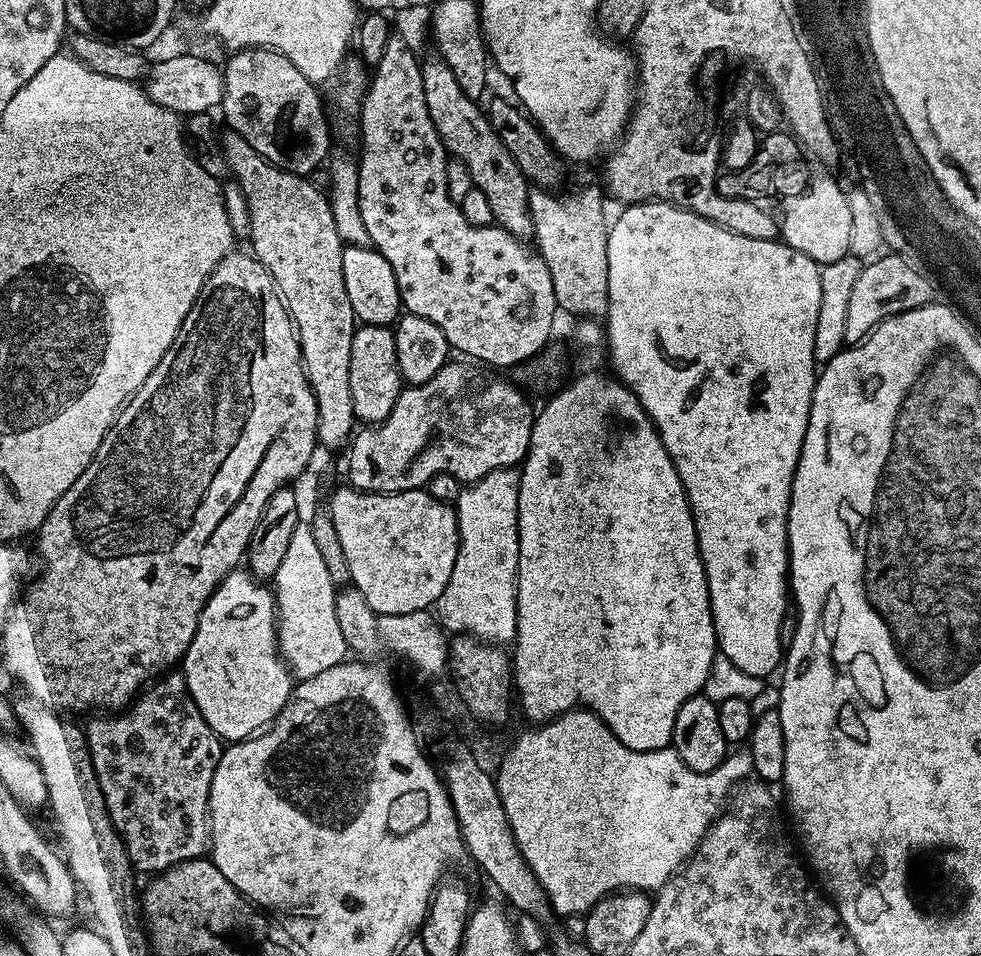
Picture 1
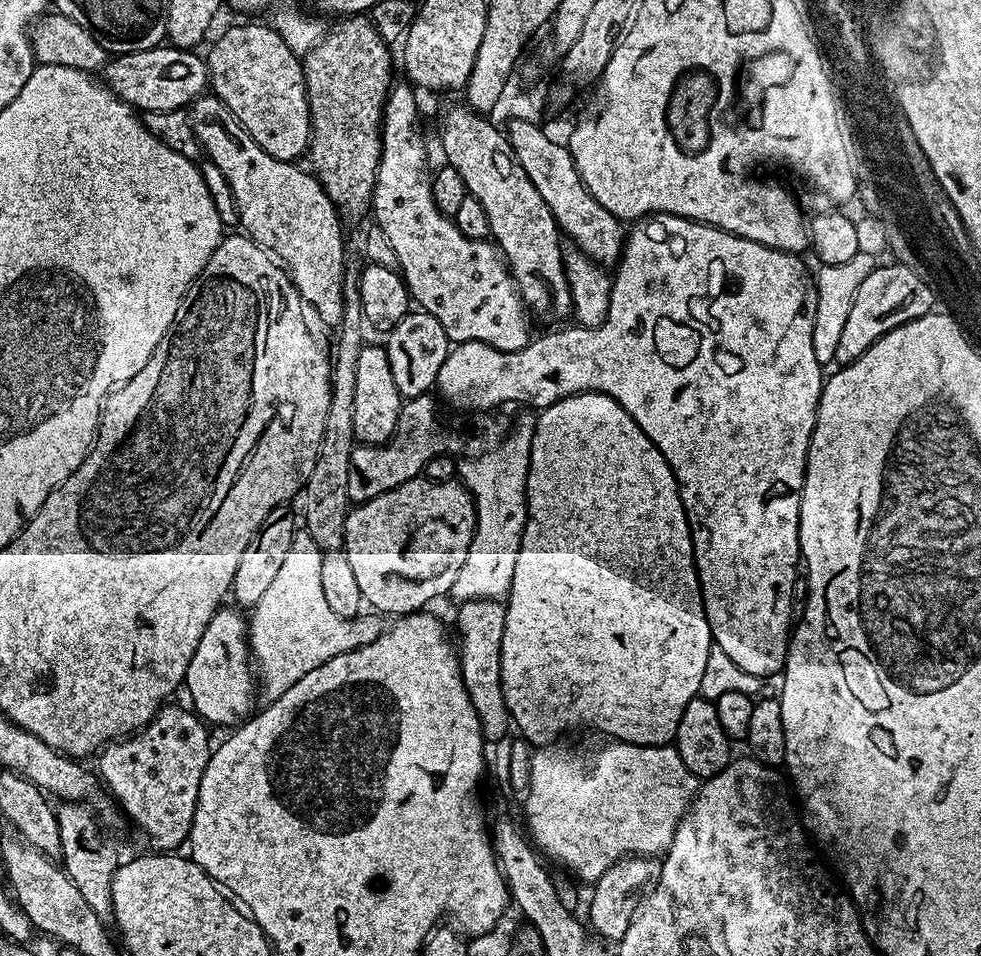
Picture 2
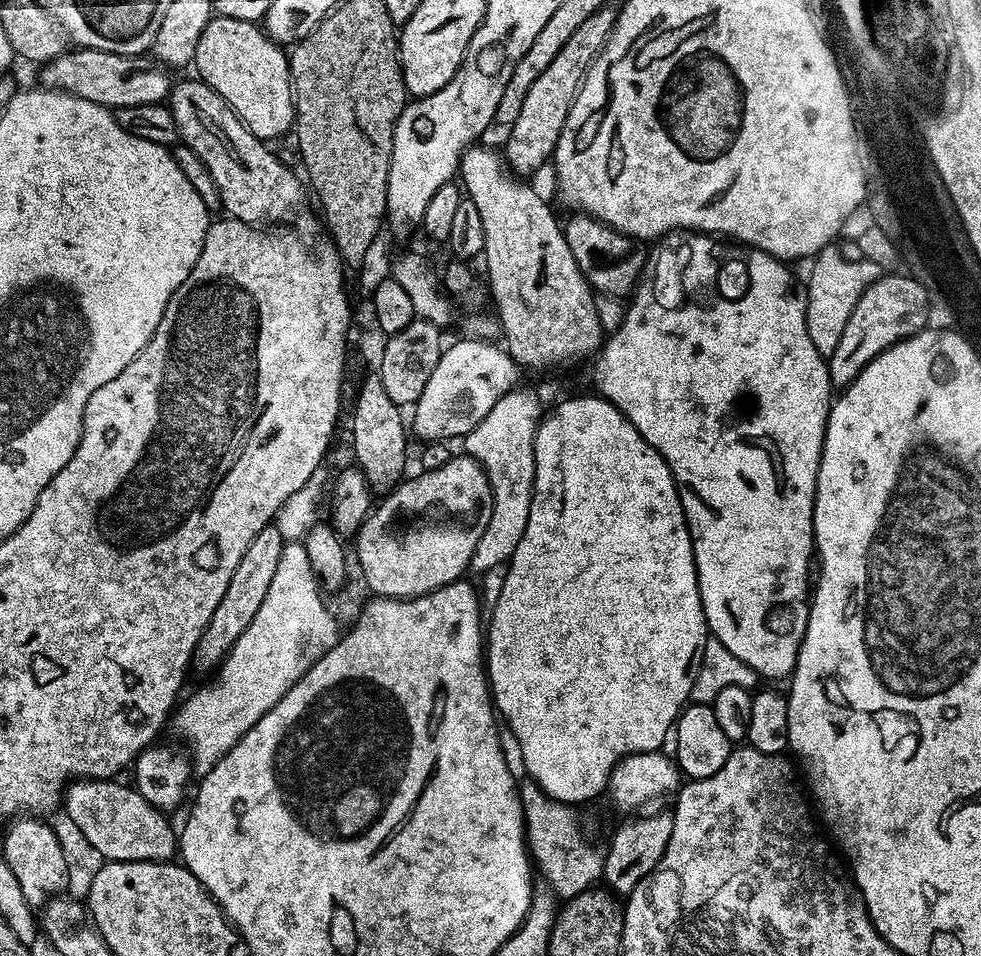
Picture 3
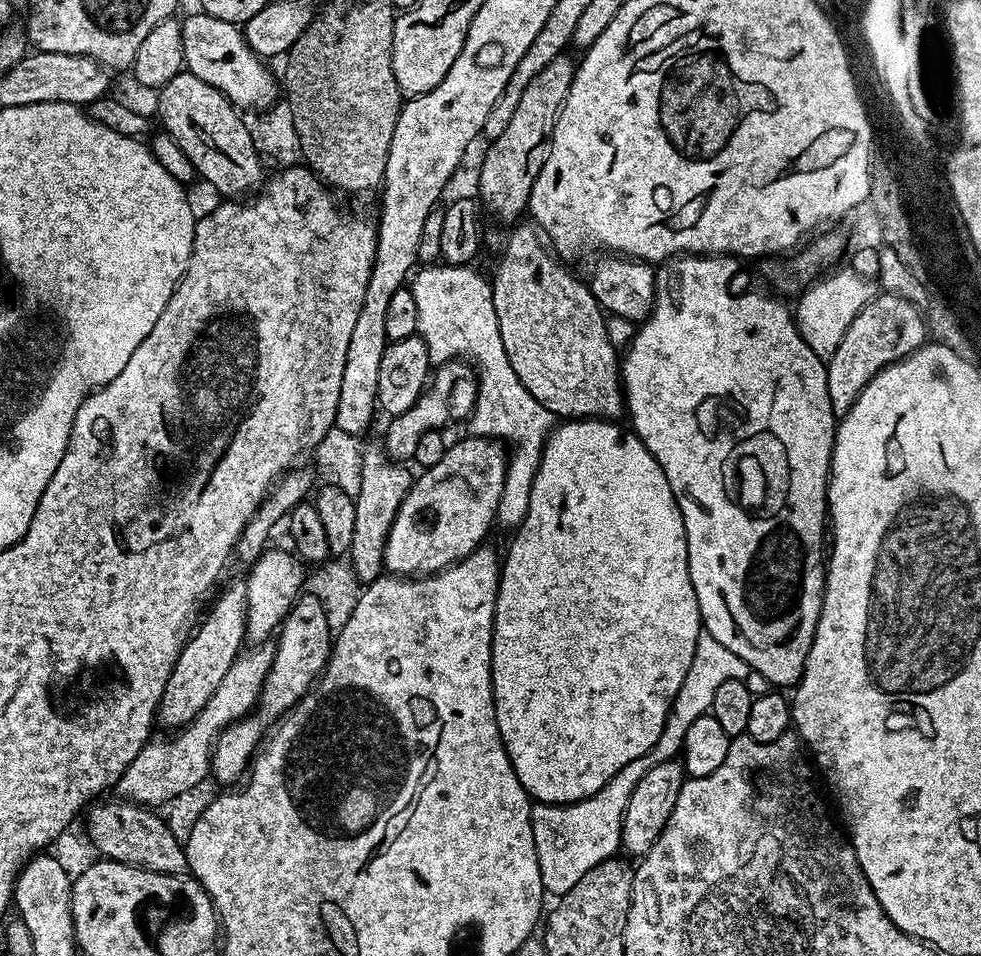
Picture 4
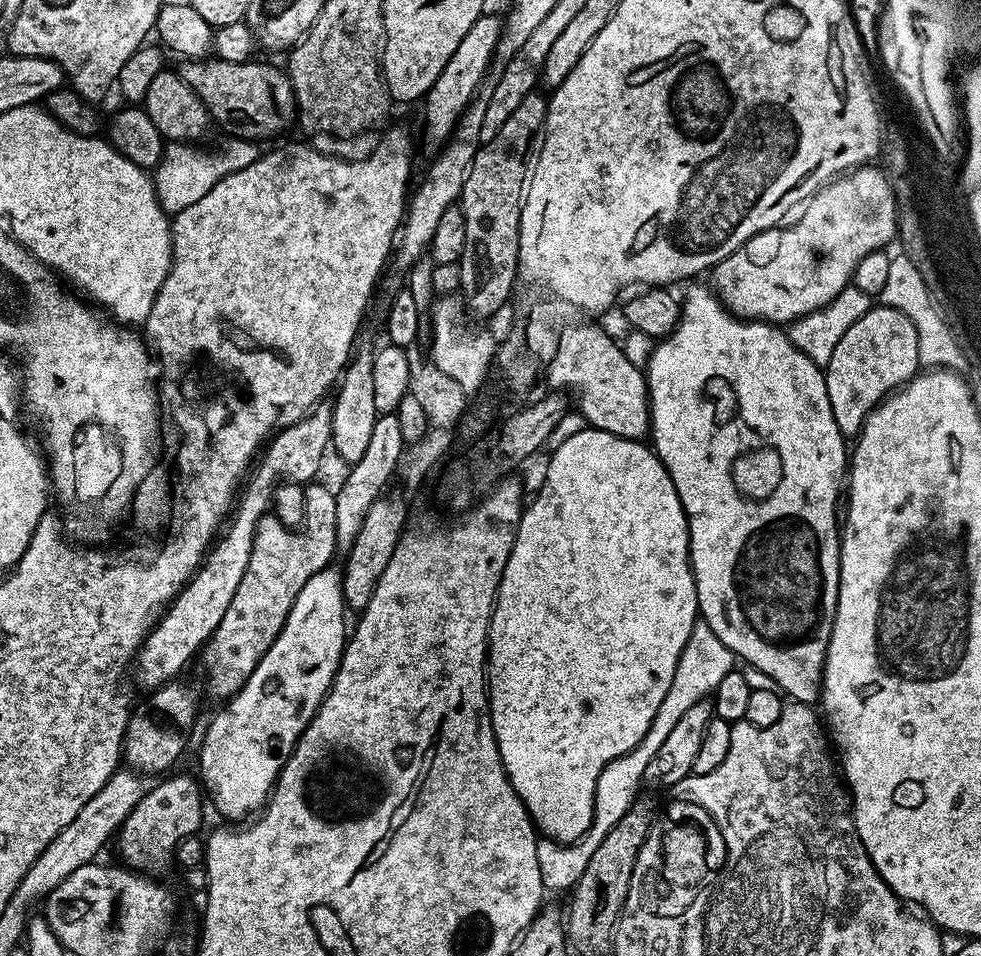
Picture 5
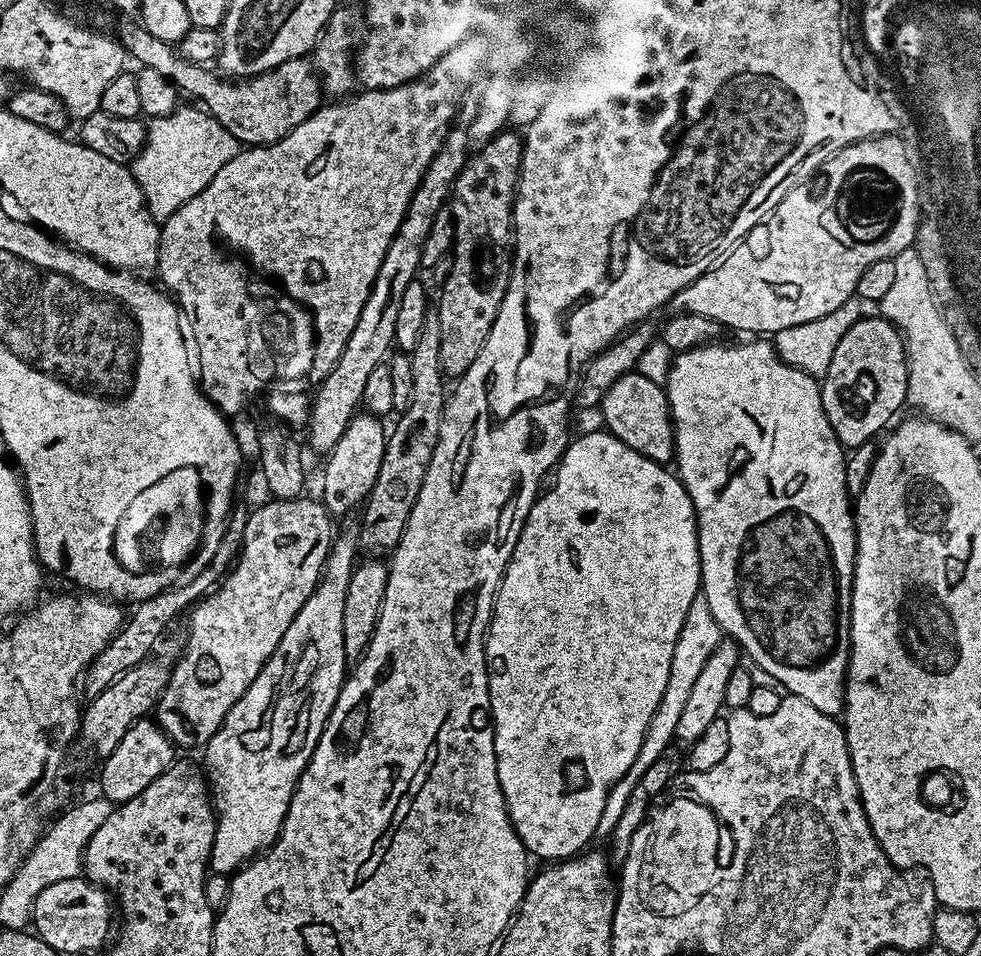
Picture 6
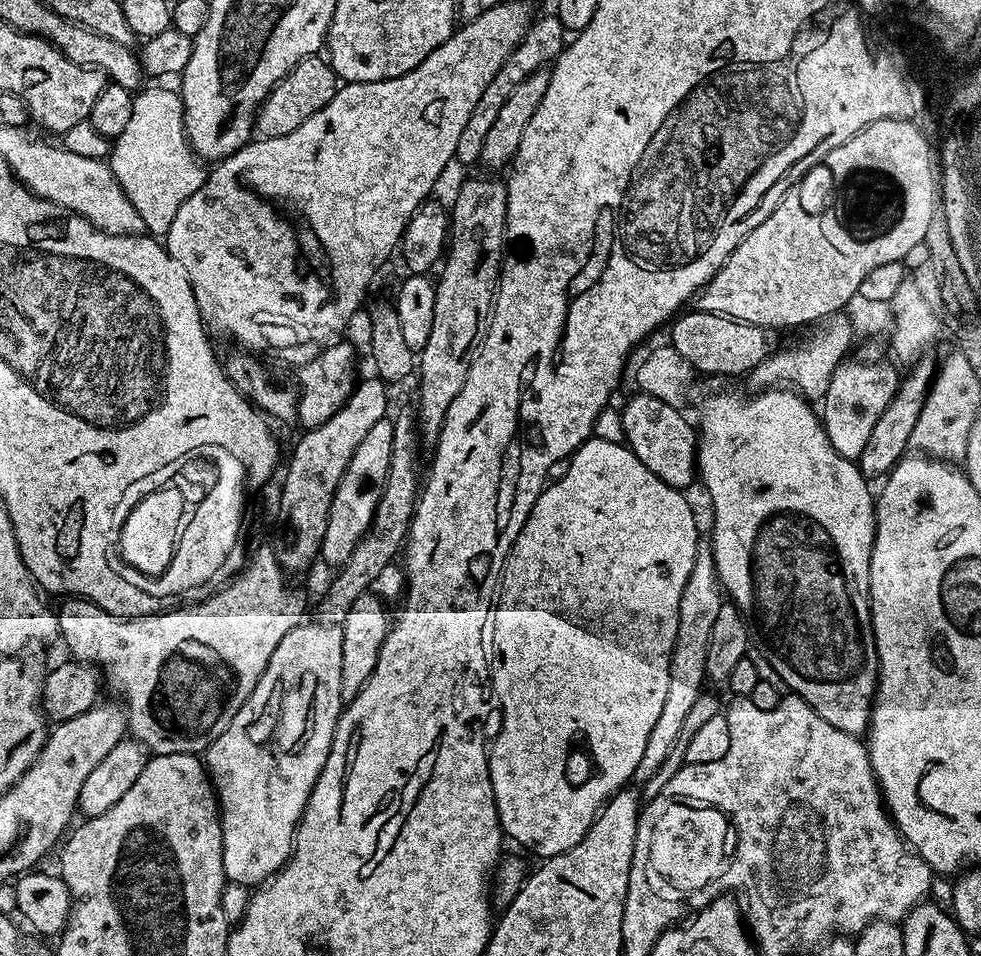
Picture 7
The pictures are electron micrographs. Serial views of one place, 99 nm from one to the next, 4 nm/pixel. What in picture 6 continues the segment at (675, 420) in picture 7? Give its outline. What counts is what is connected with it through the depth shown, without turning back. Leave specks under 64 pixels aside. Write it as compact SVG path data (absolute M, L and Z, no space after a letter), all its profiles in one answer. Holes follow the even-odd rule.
M635 370L628 372L604 395L599 405L604 415L604 427L613 436L630 446L630 450L638 450L646 458L656 464L665 466L673 463L676 454L676 435L672 432L672 413L668 410L668 394L661 385L650 382L650 378L642 378Z

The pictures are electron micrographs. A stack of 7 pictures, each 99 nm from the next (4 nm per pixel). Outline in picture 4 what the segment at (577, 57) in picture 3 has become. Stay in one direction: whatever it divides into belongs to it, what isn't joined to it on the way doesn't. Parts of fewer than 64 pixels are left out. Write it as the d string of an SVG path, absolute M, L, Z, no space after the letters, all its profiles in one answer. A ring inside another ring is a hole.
M565 54L554 58L554 62L549 62L528 83L506 130L502 130L502 134L498 134L498 138L487 145L484 161L480 164L480 196L478 195L479 203L487 215L489 212L500 220L512 220L511 222L519 221L523 217L520 215L525 215L532 187L548 157L548 145L556 118L574 82L577 61L571 60L570 56Z

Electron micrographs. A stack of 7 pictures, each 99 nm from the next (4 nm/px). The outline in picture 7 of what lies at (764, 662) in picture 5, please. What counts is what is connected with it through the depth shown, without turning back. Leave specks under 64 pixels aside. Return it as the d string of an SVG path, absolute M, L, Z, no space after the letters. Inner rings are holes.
M784 386L757 391L749 400L736 392L720 392L710 397L700 412L700 424L698 420L698 480L704 483L712 499L710 551L716 563L716 578L727 599L748 621L751 635L755 639L757 636L762 654L774 666L790 693L806 701L818 715L830 722L830 726L838 726L838 730L851 736L863 737L872 718L872 701L880 679L876 639L872 633L872 606L868 602L870 558L876 533L876 502L874 492L868 489L869 481L853 461L834 450L817 409L815 412L812 408L815 407L799 392Z

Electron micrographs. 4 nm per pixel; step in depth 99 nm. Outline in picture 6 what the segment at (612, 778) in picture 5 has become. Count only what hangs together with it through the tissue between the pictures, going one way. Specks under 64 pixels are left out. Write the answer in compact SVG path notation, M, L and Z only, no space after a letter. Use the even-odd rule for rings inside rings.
M697 598L690 606L690 610L686 610L686 622L682 622L682 630L678 634L678 642L674 646L674 658L670 658L670 678L666 678L666 691L662 694L662 702L658 702L654 718L650 718L650 726L641 735L640 749L634 756L634 766L630 766L630 770L626 770L626 774L622 774L620 781L608 792L606 806L600 819L601 833L611 833L626 807L626 802L630 799L630 794L634 791L634 786L638 785L646 770L649 770L676 740L678 718L682 718L682 706L686 706L686 697L690 695L694 681L698 679L702 666L706 666L706 658L714 654L714 646L718 646L721 638L720 627L714 622L714 614L710 614L710 606L703 598Z

